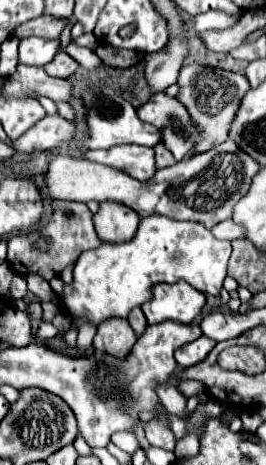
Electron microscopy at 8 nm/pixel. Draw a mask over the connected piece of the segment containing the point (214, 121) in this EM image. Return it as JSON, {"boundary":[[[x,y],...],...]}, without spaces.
{"boundary":[[[190,64],[180,70],[178,84],[180,84],[178,100],[184,102],[184,106],[188,108],[190,116],[192,116],[192,122],[200,128],[200,134],[202,134],[200,144],[196,144],[196,152],[188,152],[188,156],[206,152],[212,146],[224,142],[228,138],[228,130],[232,126],[232,120],[236,118],[238,106],[240,106],[242,98],[246,96],[246,92],[250,90],[248,78],[242,74],[236,74],[236,72],[220,70],[220,68]]]}

